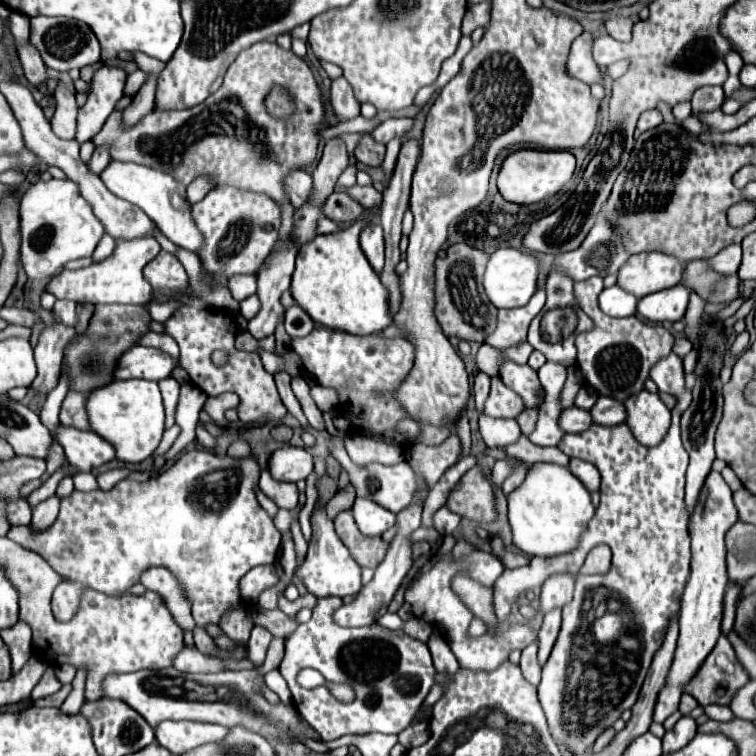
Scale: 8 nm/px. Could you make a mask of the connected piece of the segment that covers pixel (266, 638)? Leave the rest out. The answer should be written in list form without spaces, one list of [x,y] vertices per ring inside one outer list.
[[[254,627],[252,629],[250,641],[248,641],[248,659],[256,667],[260,667],[264,663],[264,657],[266,657],[270,641],[272,641],[272,633],[268,629],[264,629],[264,627]]]

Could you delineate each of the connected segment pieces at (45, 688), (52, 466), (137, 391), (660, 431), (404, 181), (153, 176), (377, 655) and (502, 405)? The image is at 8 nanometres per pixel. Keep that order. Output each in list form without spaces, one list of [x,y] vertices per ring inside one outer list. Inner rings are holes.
[[[46,669],[46,673],[42,675],[42,681],[38,681],[38,685],[32,689],[32,699],[40,699],[40,697],[46,697],[46,695],[52,695],[56,693],[58,689],[62,687],[62,683],[58,681],[54,669]]]
[[[54,443],[52,445],[52,457],[48,461],[48,473],[54,473],[62,465],[62,461],[64,461],[64,451],[60,449],[58,443]]]
[[[146,379],[112,381],[106,389],[94,389],[86,401],[86,413],[90,417],[90,429],[102,439],[110,441],[116,451],[116,459],[124,463],[140,463],[148,459],[164,433],[164,405],[158,383]]]
[[[642,389],[636,395],[630,395],[626,401],[626,425],[634,431],[634,437],[640,445],[654,447],[658,445],[670,427],[670,409],[662,403],[658,393]]]
[[[406,139],[402,143],[402,149],[400,149],[400,155],[398,155],[398,161],[396,161],[396,167],[394,167],[394,173],[388,181],[388,187],[384,191],[384,201],[382,201],[382,207],[380,207],[380,223],[382,223],[382,229],[384,229],[384,243],[386,243],[386,265],[384,265],[384,271],[380,273],[380,279],[382,283],[386,285],[388,289],[388,297],[390,297],[390,315],[394,317],[398,313],[398,305],[400,305],[400,295],[402,291],[398,289],[398,273],[396,273],[396,265],[400,263],[400,249],[398,249],[398,243],[400,243],[400,229],[402,229],[402,217],[404,217],[404,211],[408,209],[408,199],[410,199],[410,181],[412,181],[412,173],[416,169],[416,163],[418,163],[418,155],[420,155],[420,145],[416,139]]]
[[[110,161],[108,169],[104,169],[100,173],[100,179],[114,195],[140,207],[174,245],[184,247],[194,253],[202,247],[204,239],[202,239],[198,227],[194,225],[194,219],[190,215],[190,205],[186,203],[186,187],[180,185],[176,179],[172,179],[168,173],[156,171],[152,167],[136,165],[136,163]]]
[[[338,597],[318,599],[312,619],[302,623],[286,639],[286,655],[280,663],[280,673],[292,691],[296,711],[310,721],[324,741],[334,741],[346,733],[400,733],[412,723],[414,713],[434,685],[436,669],[430,649],[404,631],[390,631],[378,623],[358,629],[336,625],[332,615],[340,607],[338,601]],[[306,667],[320,671],[328,681],[350,683],[356,691],[356,701],[340,703],[324,685],[302,689],[296,681],[296,673]]]
[[[492,377],[492,389],[490,397],[486,401],[484,413],[490,417],[508,417],[516,419],[526,407],[522,405],[522,399],[518,399],[518,393],[508,389],[500,377]]]

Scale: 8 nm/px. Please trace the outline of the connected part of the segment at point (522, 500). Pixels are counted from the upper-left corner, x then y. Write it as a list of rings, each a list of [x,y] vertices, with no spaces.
[[[534,463],[530,465],[522,485],[508,493],[508,519],[514,543],[530,557],[552,557],[572,551],[592,517],[594,505],[590,501],[590,493],[578,481],[578,477],[570,473],[568,467],[554,463]]]

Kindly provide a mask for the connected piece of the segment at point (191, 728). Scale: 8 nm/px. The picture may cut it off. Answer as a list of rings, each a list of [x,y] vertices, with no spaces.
[[[164,721],[156,727],[156,741],[172,755],[182,755],[198,745],[222,741],[230,729],[198,721]]]

